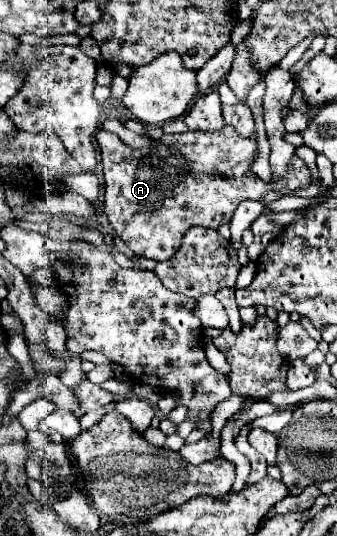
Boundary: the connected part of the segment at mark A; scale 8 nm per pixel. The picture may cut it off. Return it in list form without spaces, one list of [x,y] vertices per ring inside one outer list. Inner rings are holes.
[[[224,126],[218,132],[164,134],[158,150],[156,146],[134,150],[126,146],[118,134],[104,130],[96,134],[96,140],[102,152],[106,180],[104,214],[116,236],[136,256],[156,262],[172,258],[180,246],[180,238],[190,226],[200,224],[206,228],[218,228],[218,224],[232,218],[236,206],[246,198],[262,200],[268,190],[288,194],[310,184],[310,172],[296,156],[292,160],[292,170],[284,178],[272,176],[270,184],[260,180],[250,170],[252,154],[256,150],[254,138],[244,140],[232,130],[232,126]],[[184,168],[188,168],[188,182]]]

